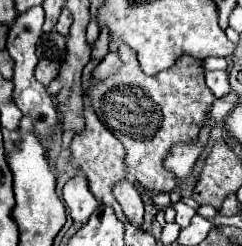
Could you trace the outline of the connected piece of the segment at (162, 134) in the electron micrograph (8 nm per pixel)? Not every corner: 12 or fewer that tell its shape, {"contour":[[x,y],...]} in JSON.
{"contour":[[128,46],[86,96],[126,150],[126,172],[168,194],[176,144],[214,104],[202,60],[148,76]]}

